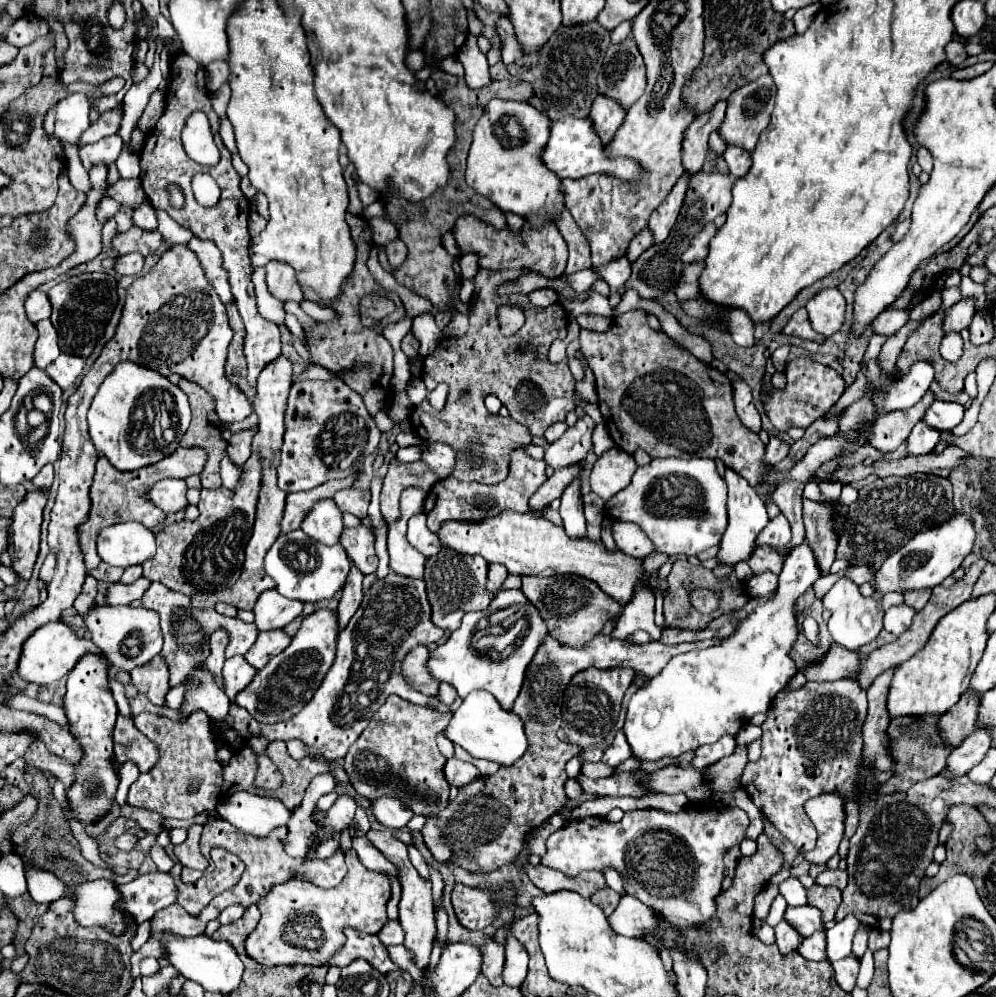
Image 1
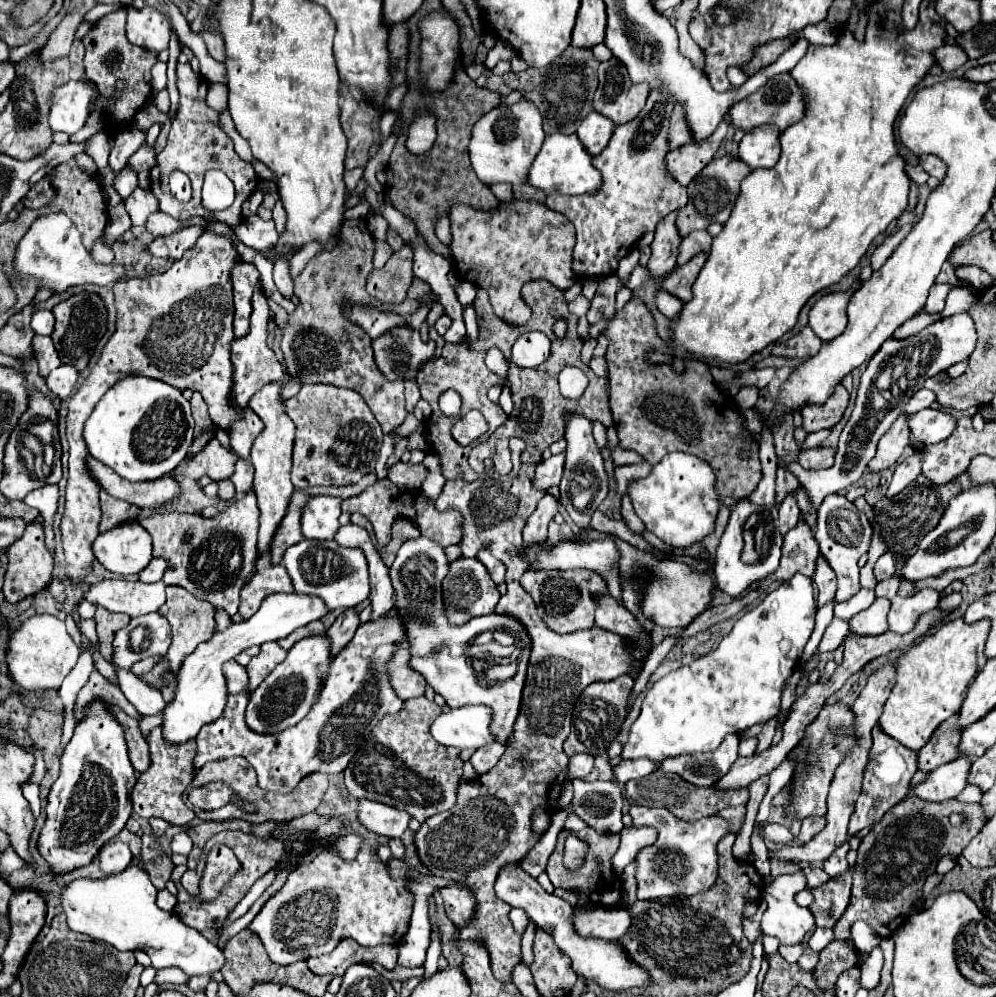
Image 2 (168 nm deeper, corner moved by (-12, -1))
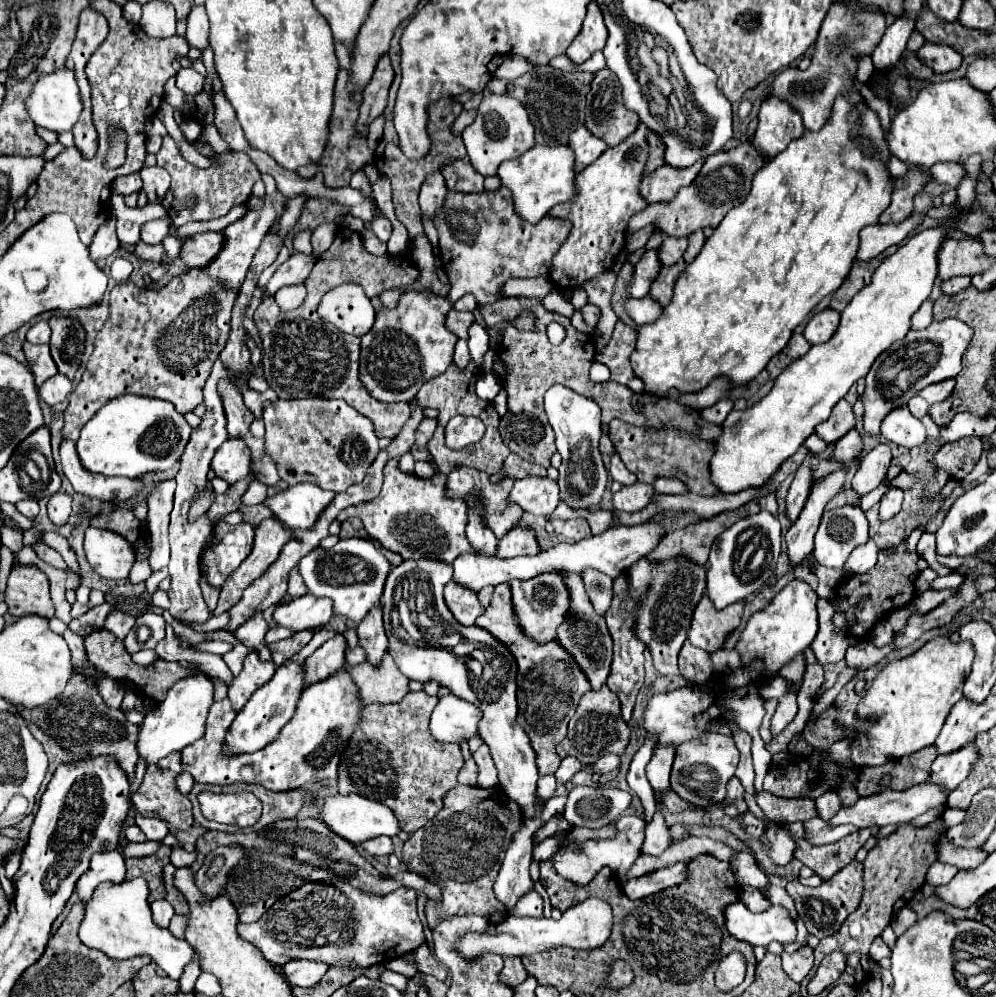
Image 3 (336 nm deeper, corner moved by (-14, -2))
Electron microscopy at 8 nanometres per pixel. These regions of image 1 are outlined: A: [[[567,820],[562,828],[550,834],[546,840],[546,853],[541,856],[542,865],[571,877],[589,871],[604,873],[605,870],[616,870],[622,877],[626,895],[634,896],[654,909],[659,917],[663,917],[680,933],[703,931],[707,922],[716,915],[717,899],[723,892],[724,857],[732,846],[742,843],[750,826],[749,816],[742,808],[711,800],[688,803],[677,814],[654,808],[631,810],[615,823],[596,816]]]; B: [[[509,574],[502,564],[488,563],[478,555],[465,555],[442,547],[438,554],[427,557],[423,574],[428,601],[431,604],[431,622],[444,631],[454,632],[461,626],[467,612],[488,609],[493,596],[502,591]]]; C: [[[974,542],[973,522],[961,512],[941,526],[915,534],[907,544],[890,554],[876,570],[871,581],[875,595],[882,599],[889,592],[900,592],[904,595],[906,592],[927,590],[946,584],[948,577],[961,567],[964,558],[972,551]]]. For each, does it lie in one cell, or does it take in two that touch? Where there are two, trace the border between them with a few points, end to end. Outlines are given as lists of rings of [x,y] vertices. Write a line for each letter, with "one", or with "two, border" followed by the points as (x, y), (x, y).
A: one
B: two, border (489, 563), (485, 588), (492, 596)
C: one

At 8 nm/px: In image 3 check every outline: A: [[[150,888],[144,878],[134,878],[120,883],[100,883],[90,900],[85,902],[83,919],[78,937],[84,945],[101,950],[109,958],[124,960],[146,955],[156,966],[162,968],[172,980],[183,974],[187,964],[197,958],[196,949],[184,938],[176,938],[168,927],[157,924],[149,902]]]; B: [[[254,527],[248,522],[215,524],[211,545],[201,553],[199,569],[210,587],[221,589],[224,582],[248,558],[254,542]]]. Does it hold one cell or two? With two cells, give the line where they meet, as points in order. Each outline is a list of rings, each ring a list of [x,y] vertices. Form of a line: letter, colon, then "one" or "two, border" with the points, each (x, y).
A: one
B: one

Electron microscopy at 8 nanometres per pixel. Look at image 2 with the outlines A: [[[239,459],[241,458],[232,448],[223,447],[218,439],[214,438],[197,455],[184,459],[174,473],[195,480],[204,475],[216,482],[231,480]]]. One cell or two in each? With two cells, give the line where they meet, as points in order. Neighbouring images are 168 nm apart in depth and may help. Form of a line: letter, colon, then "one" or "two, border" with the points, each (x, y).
A: one

